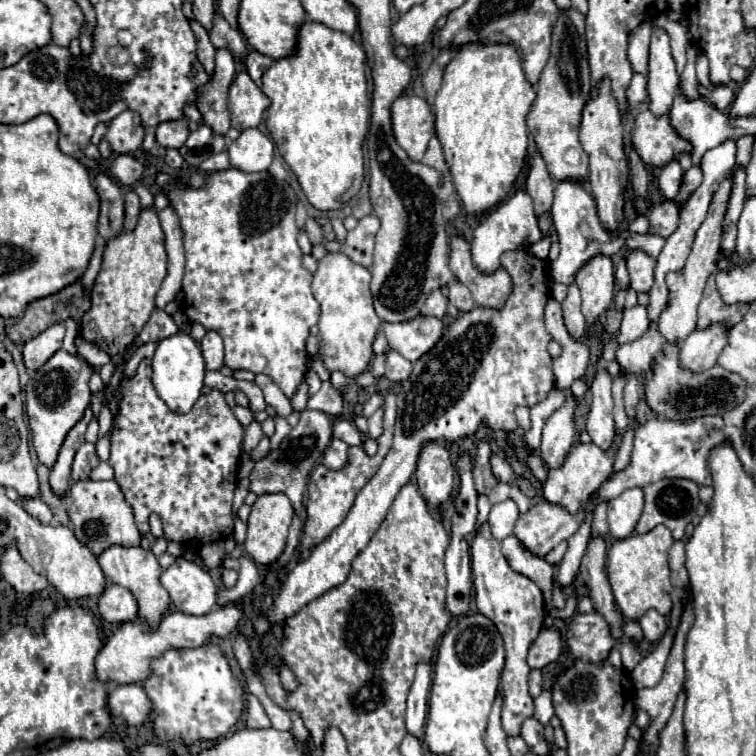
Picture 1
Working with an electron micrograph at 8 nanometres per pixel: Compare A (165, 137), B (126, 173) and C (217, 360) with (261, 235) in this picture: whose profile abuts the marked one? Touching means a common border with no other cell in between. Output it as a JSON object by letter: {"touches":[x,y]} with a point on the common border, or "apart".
{"A":"apart","B":"apart","C":{"touches":[222,343]}}

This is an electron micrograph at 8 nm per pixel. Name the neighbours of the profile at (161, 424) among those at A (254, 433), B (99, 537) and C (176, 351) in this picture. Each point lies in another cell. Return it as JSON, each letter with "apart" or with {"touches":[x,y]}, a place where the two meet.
{"A":{"touches":[242,441]},"B":{"touches":[129,505]},"C":{"touches":[162,399]}}

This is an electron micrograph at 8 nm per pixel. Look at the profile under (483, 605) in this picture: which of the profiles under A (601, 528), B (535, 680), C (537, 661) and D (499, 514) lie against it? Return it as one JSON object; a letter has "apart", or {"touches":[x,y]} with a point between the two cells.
{"A":"apart","B":{"touches":[528,685]},"C":{"touches":[529,648]},"D":{"touches":[491,533]}}

